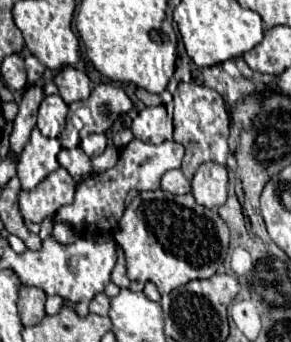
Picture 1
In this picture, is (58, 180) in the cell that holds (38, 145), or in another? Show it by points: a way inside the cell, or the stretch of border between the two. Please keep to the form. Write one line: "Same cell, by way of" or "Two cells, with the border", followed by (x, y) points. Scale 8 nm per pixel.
Two cells, with the border (22, 190), (30, 191), (34, 189), (60, 166)

